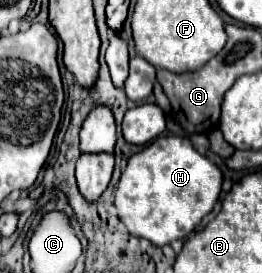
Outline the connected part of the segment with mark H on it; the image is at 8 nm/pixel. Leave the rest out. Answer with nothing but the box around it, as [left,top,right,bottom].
[115,136,223,246]

